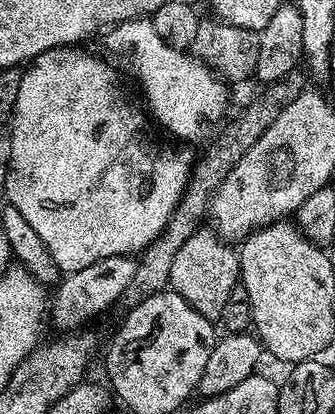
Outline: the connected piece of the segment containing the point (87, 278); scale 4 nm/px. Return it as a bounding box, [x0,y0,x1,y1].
[49,257,137,331]

